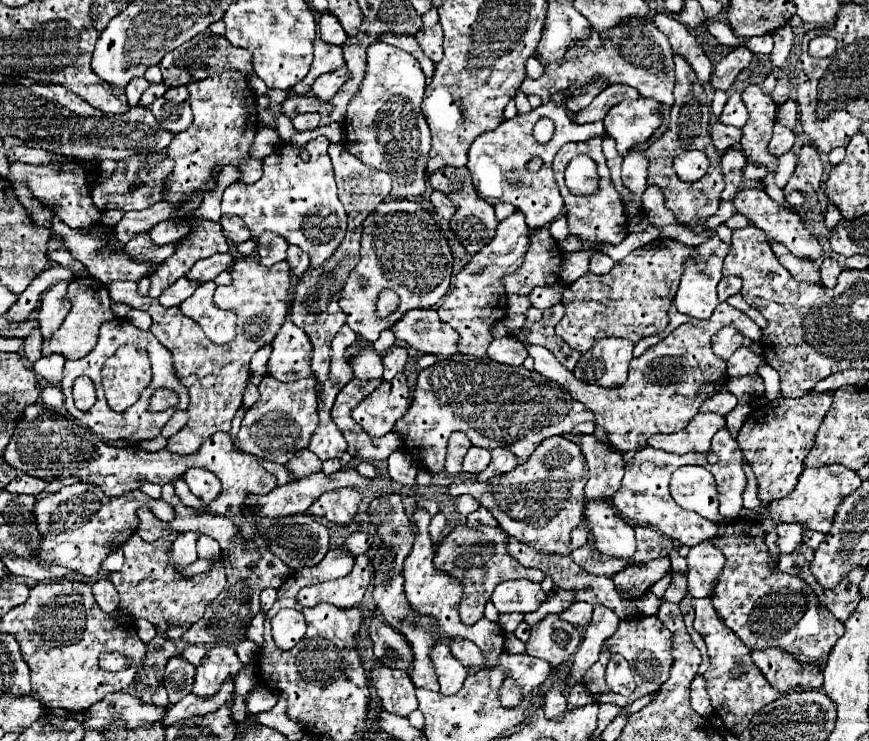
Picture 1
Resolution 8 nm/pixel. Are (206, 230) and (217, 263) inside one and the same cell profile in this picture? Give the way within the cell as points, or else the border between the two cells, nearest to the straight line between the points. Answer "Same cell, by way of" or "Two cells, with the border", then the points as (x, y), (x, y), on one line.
Two cells, with the border (186, 276), (190, 272), (190, 269), (192, 269), (192, 267), (198, 261), (201, 261), (206, 257), (211, 257), (215, 254)

